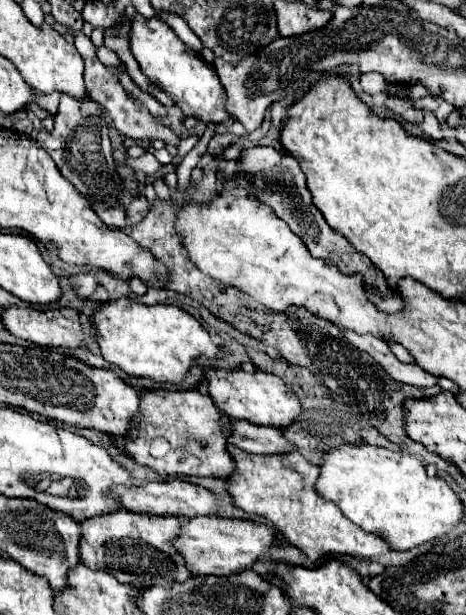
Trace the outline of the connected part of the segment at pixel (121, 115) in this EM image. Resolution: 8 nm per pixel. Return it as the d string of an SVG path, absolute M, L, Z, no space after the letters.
M59 22L53 24L53 28L59 32L59 34L71 34L75 38L75 48L77 52L81 54L83 62L85 62L85 84L87 84L87 90L89 94L101 102L101 106L109 112L109 116L113 118L113 124L117 126L117 130L123 134L123 136L129 136L133 140L163 140L165 144L173 144L173 146L179 146L179 138L163 124L159 124L159 120L137 100L133 100L131 96L127 96L125 88L121 86L121 82L109 72L107 66L103 66L97 56L95 56L95 46L93 42L87 38L87 36L81 30L71 30Z

